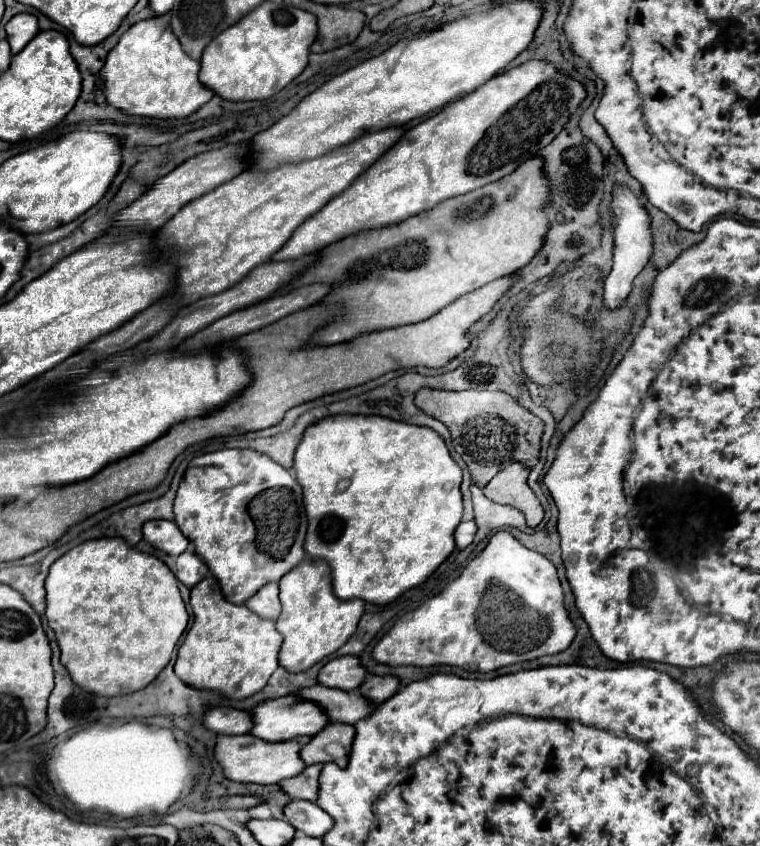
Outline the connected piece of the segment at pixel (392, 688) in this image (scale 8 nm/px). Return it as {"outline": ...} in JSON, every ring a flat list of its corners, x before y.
{"outline":[[373,676,361,684,361,696,369,702,385,702,399,690,399,680,395,676]]}

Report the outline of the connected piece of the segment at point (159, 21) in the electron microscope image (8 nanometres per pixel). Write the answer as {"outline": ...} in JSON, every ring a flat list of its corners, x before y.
{"outline":[[169,16,149,18,131,26,109,52,103,68,103,88,109,104,121,112,157,116,157,118,185,118,199,110,213,98,213,90,199,80,201,62,193,60,181,48]]}

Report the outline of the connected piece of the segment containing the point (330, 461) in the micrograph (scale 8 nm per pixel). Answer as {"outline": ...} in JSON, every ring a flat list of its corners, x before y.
{"outline":[[333,414,327,416,313,426,309,426,301,442,295,450,293,456,293,470,297,476,297,482,303,488,303,500,305,500,305,510,309,518,307,526,307,536,305,536,305,550,311,558,321,558,331,566,331,576,333,576,333,592,341,600,351,600,351,598,361,598,373,604,389,604,397,596,401,596,405,590,419,586,425,582,433,570,455,550,455,540,453,532,457,524,461,522,463,516,463,500,461,500,461,468,459,464,451,458,445,440,431,428,427,426,413,426,405,422,397,422,385,416,363,416,363,414]]}

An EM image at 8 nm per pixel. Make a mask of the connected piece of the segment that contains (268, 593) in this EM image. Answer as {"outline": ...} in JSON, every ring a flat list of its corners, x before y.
{"outline":[[277,582,265,584,259,588,247,602,247,608,253,608,259,616,265,616,267,620,277,620,281,612,281,602,279,602,279,586]]}

